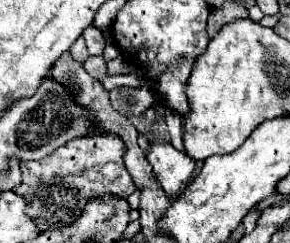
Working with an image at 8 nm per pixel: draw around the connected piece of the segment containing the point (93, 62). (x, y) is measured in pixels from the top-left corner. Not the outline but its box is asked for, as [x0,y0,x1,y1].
[83,57,107,81]

